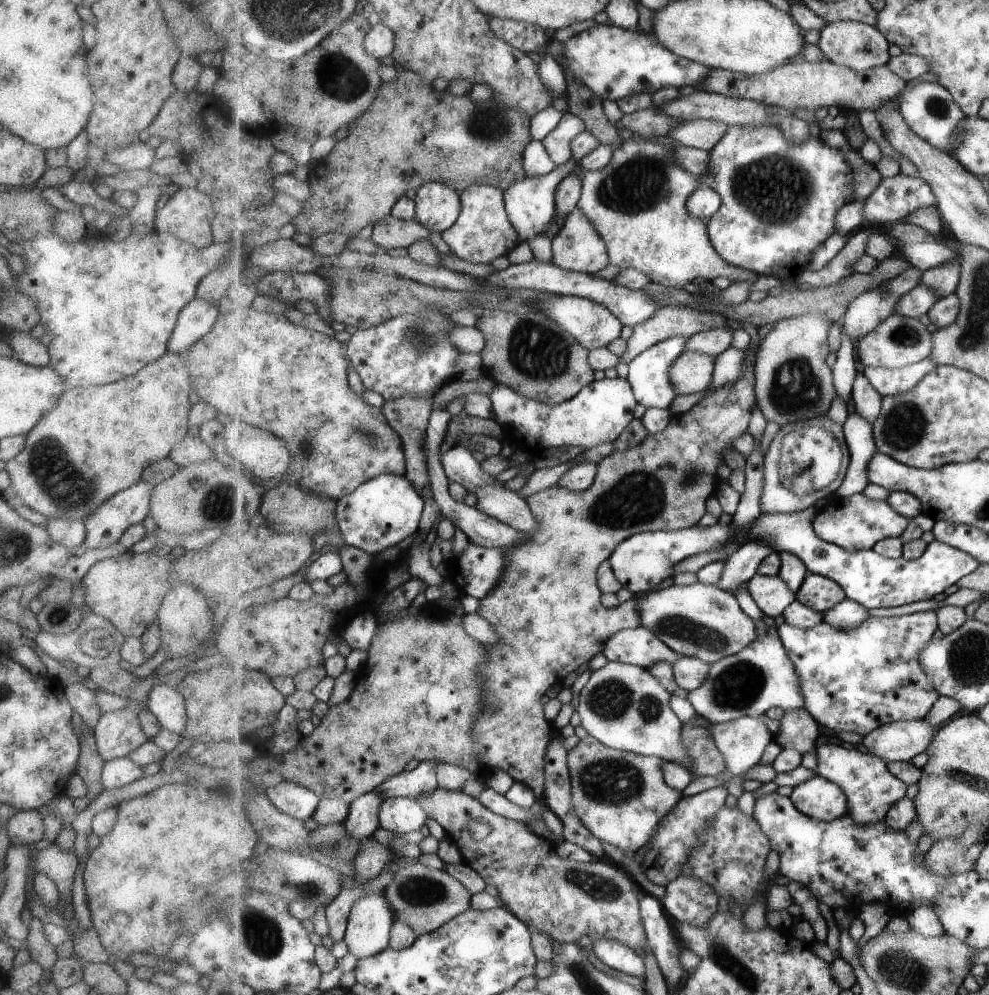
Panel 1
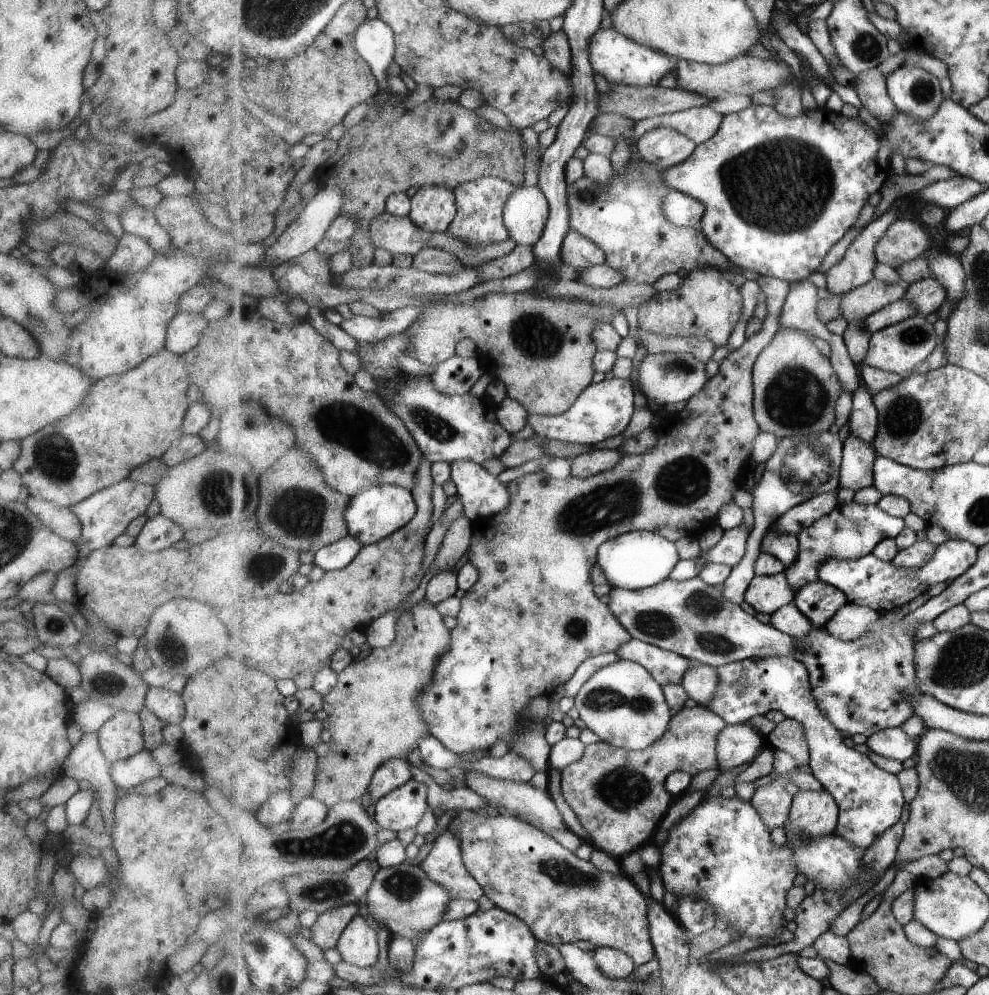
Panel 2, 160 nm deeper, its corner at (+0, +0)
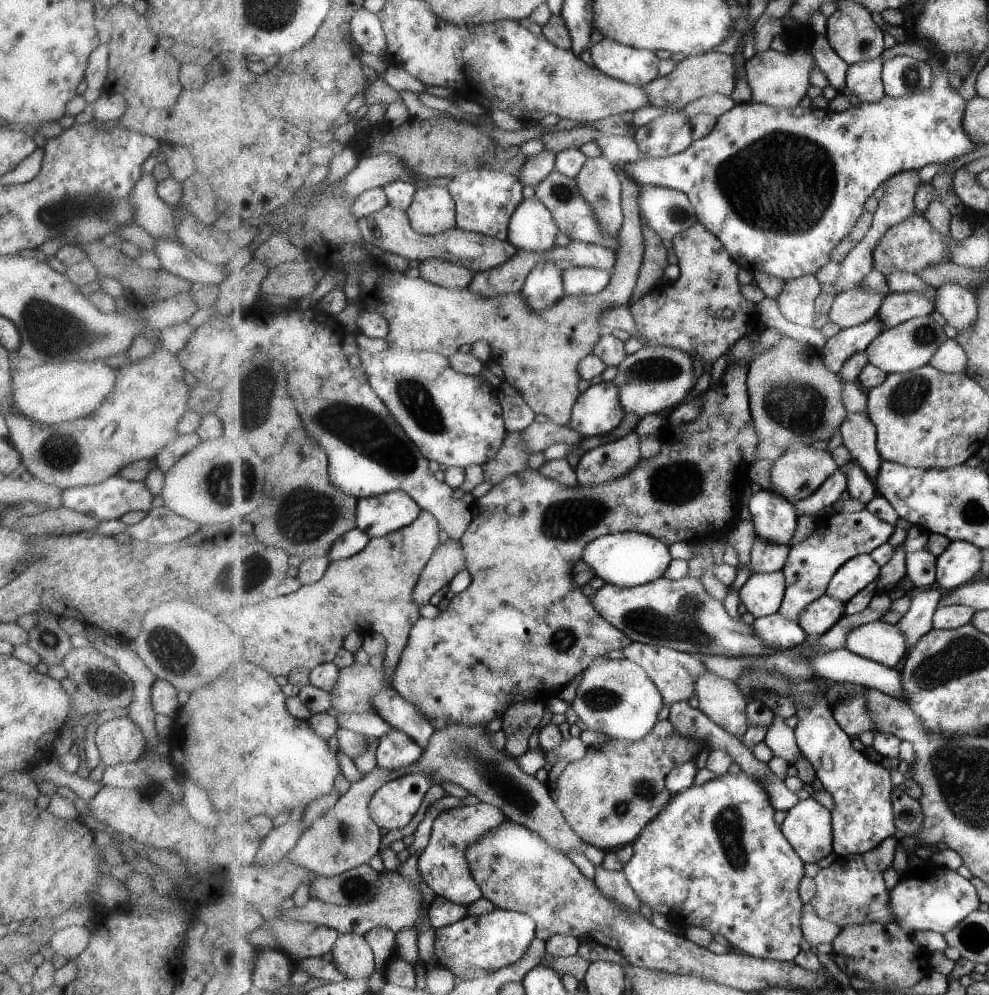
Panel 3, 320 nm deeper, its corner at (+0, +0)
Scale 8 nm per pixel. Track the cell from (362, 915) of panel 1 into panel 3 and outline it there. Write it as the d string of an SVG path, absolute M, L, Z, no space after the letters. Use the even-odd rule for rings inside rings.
M343 934L330 956L346 979L369 979L375 972L375 954L365 935Z

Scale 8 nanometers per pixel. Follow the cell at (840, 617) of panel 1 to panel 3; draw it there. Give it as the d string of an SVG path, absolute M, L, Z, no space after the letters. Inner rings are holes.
M883 620L857 626L847 634L847 650L884 666L893 668L908 657L905 634Z

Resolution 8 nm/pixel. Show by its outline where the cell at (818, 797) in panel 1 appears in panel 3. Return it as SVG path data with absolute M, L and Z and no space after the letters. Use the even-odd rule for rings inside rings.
M813 797L788 811L781 828L805 863L817 863L834 853L832 818L833 811Z

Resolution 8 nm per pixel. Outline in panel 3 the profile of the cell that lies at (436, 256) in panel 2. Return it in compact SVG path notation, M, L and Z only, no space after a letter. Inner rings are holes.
M427 258L415 272L425 280L451 289L468 288L474 272L458 263L441 258Z

